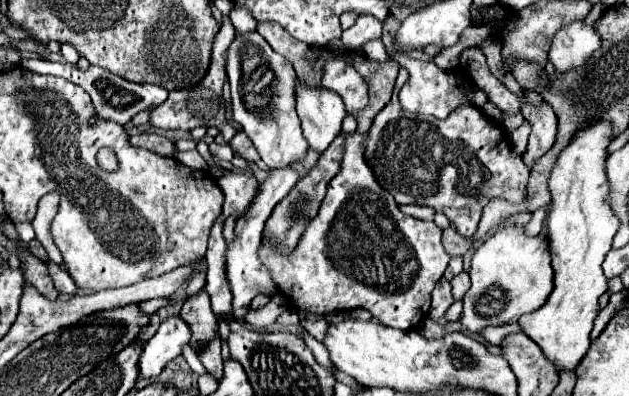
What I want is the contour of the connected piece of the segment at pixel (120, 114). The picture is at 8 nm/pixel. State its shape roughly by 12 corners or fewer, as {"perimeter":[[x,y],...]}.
{"perimeter":[[22,60],[30,72],[82,86],[98,120],[128,124],[168,90],[134,84],[104,68]]}

